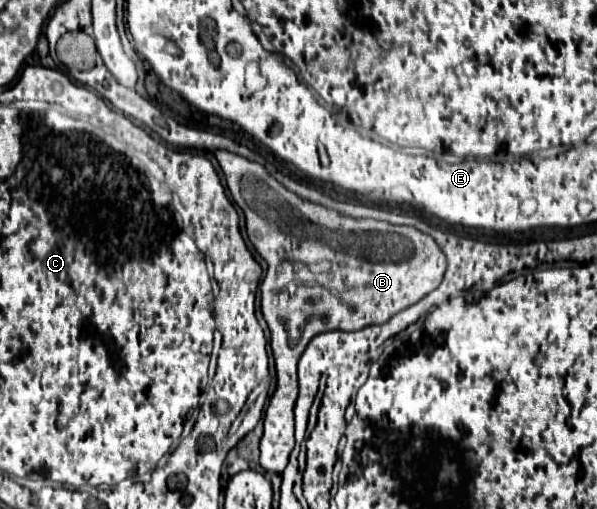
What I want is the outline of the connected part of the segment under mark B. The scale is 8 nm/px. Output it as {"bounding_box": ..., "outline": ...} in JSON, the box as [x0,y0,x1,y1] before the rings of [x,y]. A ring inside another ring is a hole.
{"bounding_box":[215,151,447,473],"outline":[[[215,151],[215,157],[225,173],[227,187],[235,199],[235,203],[243,209],[247,221],[247,235],[259,255],[267,261],[269,269],[265,279],[261,281],[261,311],[271,331],[271,351],[277,367],[277,389],[269,399],[265,411],[265,431],[261,437],[261,465],[269,473],[281,473],[287,467],[289,453],[293,451],[295,437],[293,437],[293,407],[297,401],[297,361],[317,333],[325,331],[357,331],[367,325],[379,325],[389,321],[399,311],[415,305],[421,297],[437,289],[443,279],[447,261],[435,241],[417,231],[415,227],[405,225],[391,225],[385,221],[375,219],[353,219],[339,215],[333,209],[303,201],[295,193],[281,187],[259,163],[251,163],[241,155],[229,151]],[[307,257],[321,257],[319,261],[335,261],[329,271],[313,273],[307,265],[301,265],[293,259]]]}

